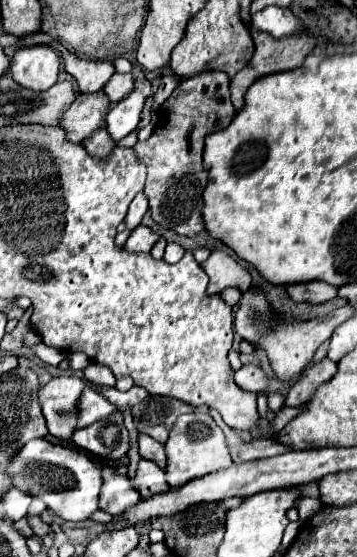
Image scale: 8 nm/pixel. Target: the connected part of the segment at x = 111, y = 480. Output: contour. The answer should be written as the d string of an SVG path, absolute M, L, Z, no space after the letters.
M102 465L104 485L100 491L100 509L110 515L122 515L126 509L140 503L140 493L132 489L126 475L116 475L112 465Z

